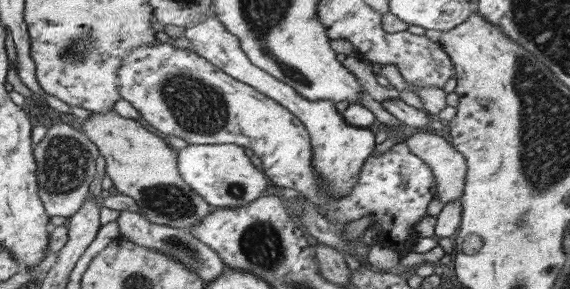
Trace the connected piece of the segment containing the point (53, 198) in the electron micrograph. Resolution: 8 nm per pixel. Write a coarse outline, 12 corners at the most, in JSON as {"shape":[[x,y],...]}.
{"shape":[[61,122],[32,147],[48,217],[87,197],[99,151]]}

